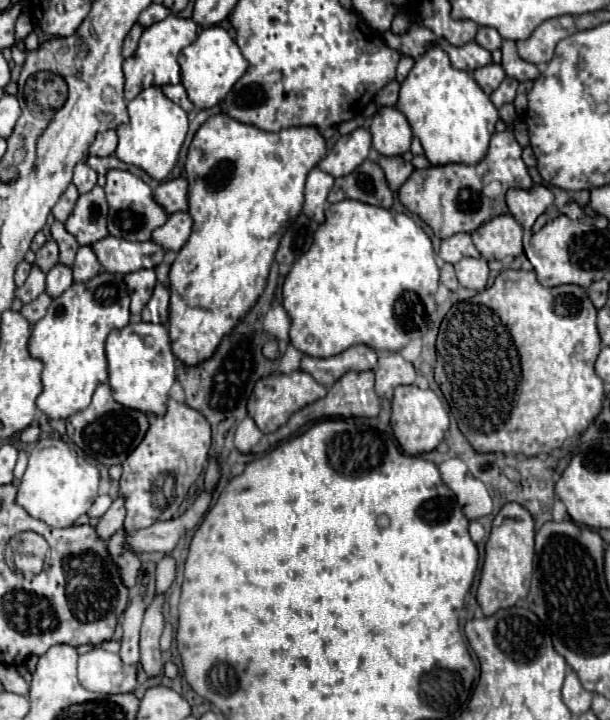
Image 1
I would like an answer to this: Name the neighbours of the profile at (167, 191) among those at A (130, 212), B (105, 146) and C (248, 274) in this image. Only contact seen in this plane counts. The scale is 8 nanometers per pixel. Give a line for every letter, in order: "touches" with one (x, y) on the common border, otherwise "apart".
A: touches (160, 203)
B: apart
C: touches (188, 192)

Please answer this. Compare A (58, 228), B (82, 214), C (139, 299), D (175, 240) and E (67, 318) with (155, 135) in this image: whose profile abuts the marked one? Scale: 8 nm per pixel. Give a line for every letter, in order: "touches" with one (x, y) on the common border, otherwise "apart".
A: apart
B: apart
C: apart
D: apart
E: apart

